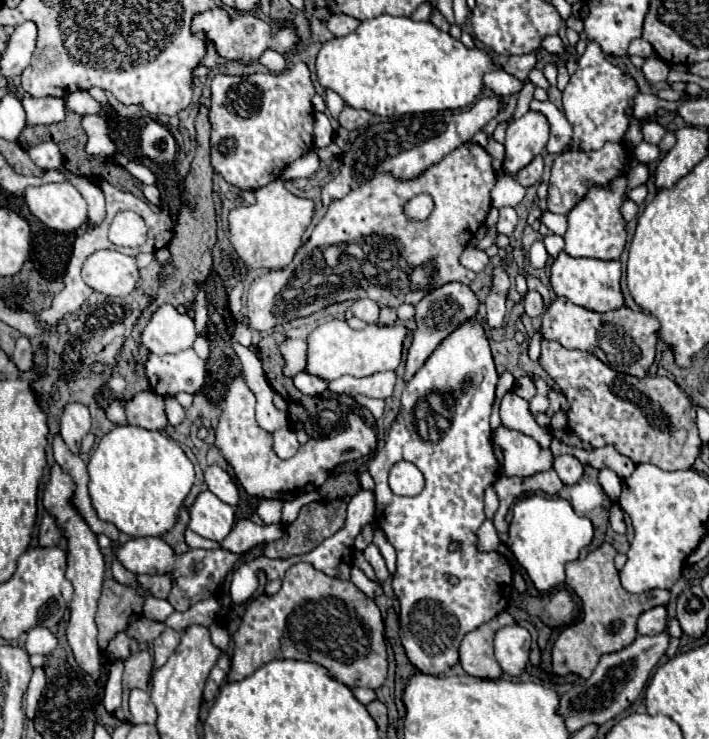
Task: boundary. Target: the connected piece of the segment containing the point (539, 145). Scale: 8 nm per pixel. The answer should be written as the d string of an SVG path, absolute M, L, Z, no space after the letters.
M527 112L523 118L507 126L505 138L505 162L503 170L509 176L515 176L525 168L533 156L541 154L549 138L549 124L543 114Z

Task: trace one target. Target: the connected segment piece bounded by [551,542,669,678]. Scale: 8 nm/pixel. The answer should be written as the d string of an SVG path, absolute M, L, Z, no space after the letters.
M603 542L597 550L589 552L585 560L575 560L567 564L567 586L583 602L583 620L567 626L553 644L551 664L553 672L559 676L573 672L581 678L589 678L603 654L617 652L635 640L635 624L641 612L669 602L669 590L651 590L643 594L625 592L619 582L619 572L613 564L615 554L617 550L611 544Z

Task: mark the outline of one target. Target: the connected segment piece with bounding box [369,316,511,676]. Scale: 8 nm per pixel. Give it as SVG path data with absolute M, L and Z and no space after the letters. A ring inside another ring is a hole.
M475 316L473 320L465 320L465 324L459 324L445 340L441 340L441 344L435 348L435 352L429 356L429 360L425 360L423 368L407 382L407 386L403 388L403 394L401 394L401 412L397 414L397 420L393 422L389 434L387 434L387 442L385 442L385 448L379 450L373 460L369 462L369 474L371 478L375 480L375 500L377 500L377 508L375 508L375 520L379 524L379 528L385 532L387 540L395 546L397 550L397 572L393 574L393 590L401 602L401 642L405 646L405 652L407 652L407 658L411 660L411 664L421 670L423 674L445 674L449 668L453 668L455 664L459 664L459 644L463 640L463 636L471 630L475 630L477 626L489 622L491 618L495 618L499 612L503 612L507 606L509 606L509 592L511 592L511 566L507 564L507 560L497 554L497 552L487 552L487 554L481 554L475 546L475 532L477 528L483 524L485 520L485 514L483 514L483 492L487 486L491 486L497 476L499 476L499 462L493 454L493 442L491 442L491 428L489 428L489 414L491 414L491 406L493 406L493 398L495 398L495 386L497 386L497 370L495 370L495 364L493 364L493 356L491 356L491 348L489 348L489 338L485 334L485 326L483 326L483 320L479 316ZM401 460L409 460L413 462L425 476L425 488L421 494L417 496L395 496L389 488L389 482L387 482L387 476L389 476L389 470L395 462L401 462ZM449 542L461 542L461 550L457 552L449 552L447 546ZM447 576L457 576L459 578L459 584L457 586L451 586L447 582Z

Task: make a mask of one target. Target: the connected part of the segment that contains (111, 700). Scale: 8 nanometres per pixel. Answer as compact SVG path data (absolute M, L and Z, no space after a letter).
M113 662L109 666L109 680L107 680L105 698L103 698L105 710L111 714L121 706L121 694L123 694L121 692L121 674L123 674L123 662Z

